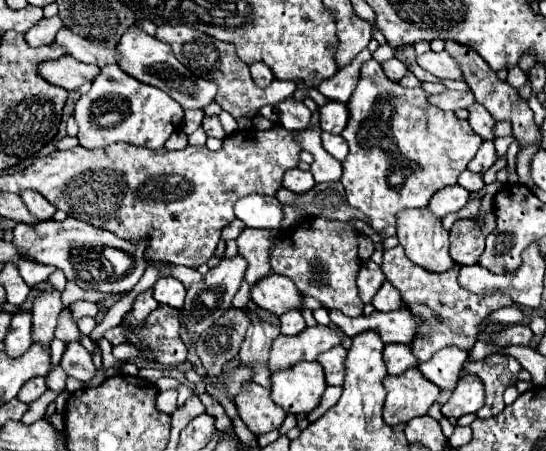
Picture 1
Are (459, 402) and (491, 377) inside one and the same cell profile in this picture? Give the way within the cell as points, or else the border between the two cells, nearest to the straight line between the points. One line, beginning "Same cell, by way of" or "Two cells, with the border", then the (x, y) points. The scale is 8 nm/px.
Two cells, with the border (466, 374), (473, 374), (475, 376), (480, 377), (481, 384), (484, 384), (485, 387), (485, 405), (476, 414)

